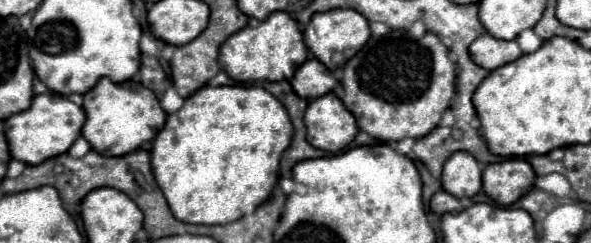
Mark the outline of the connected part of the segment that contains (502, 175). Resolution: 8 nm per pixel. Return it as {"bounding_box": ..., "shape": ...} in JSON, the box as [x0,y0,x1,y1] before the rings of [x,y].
{"bounding_box":[483,159,535,205],"shape":[[[505,159],[483,169],[483,191],[499,205],[511,205],[533,189],[535,171],[525,159]]]}

